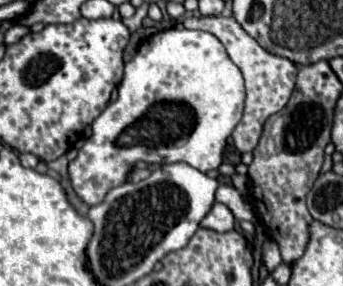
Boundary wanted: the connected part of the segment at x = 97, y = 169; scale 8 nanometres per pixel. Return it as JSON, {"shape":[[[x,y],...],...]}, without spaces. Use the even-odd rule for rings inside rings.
{"shape":[[[166,29],[144,39],[136,55],[124,67],[124,79],[118,87],[118,99],[96,117],[92,123],[92,137],[78,151],[78,157],[70,161],[70,181],[74,191],[88,203],[96,205],[104,199],[104,193],[126,181],[126,175],[136,161],[146,161],[148,165],[164,163],[188,163],[194,169],[206,173],[218,169],[222,163],[222,153],[226,141],[234,127],[238,125],[244,109],[244,79],[240,69],[230,61],[226,49],[220,41],[206,31],[192,29]],[[172,95],[182,95],[182,101]],[[170,103],[188,103],[190,115],[180,115],[170,111]]]}

